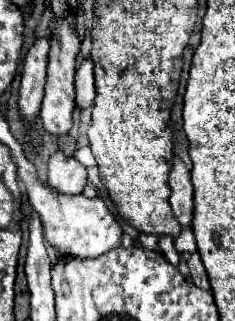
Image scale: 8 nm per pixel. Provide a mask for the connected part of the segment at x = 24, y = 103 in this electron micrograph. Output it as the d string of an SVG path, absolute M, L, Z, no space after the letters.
M39 37L25 57L21 91L19 91L19 95L21 95L19 109L21 109L23 119L29 123L33 123L33 119L37 117L39 107L41 107L47 61L49 61L49 39Z

